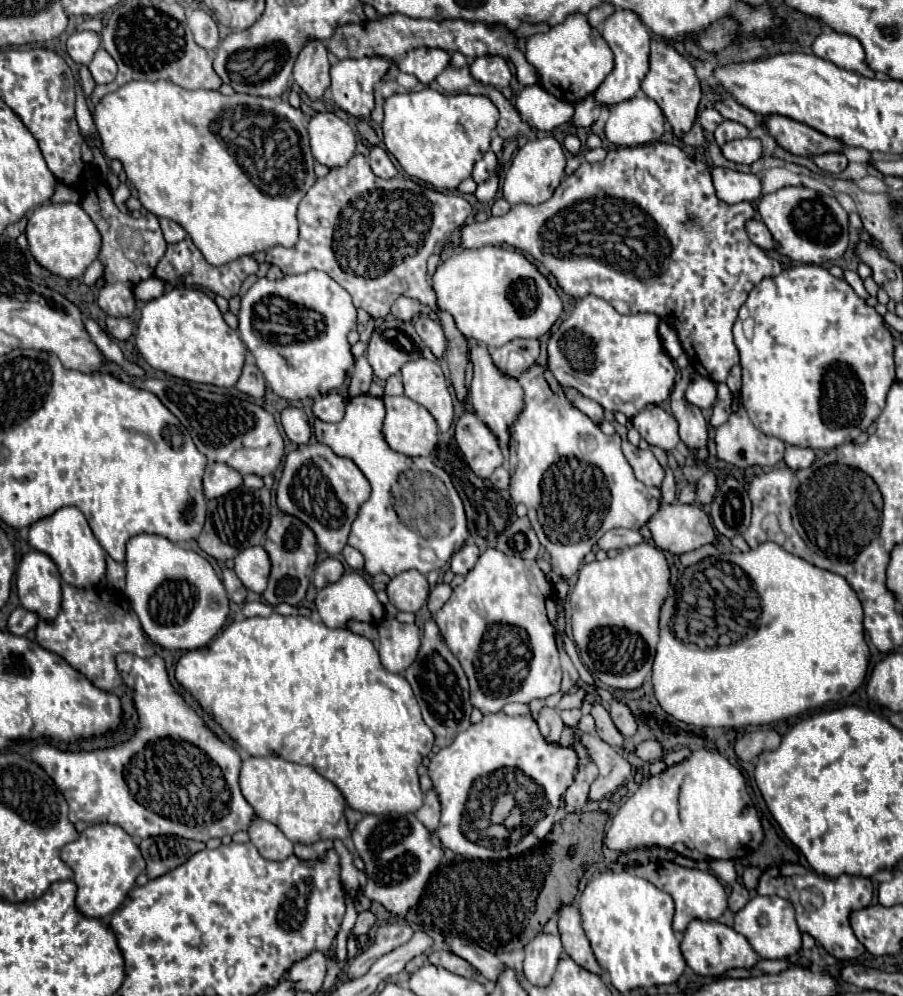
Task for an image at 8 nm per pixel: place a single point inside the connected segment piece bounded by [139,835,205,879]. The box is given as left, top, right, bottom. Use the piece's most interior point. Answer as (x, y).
(161, 854)

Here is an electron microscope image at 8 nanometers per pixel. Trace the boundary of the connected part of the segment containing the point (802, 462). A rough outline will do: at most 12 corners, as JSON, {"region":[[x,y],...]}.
{"region":[[787,447],[785,463],[793,471],[815,461],[813,449]]}

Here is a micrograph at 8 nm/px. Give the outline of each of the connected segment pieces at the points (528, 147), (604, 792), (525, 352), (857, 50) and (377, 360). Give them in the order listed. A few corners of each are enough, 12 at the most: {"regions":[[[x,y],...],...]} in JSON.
{"regions":[[[555,137],[533,139],[513,157],[503,197],[539,205],[565,177]],[[581,733],[579,745],[599,767],[591,801],[625,783],[631,765],[597,735]],[[537,339],[491,349],[495,367],[519,379],[539,357]],[[823,31],[811,45],[821,59],[865,77],[861,43],[845,33]],[[377,323],[367,359],[375,377],[399,373],[425,345],[411,323]]]}

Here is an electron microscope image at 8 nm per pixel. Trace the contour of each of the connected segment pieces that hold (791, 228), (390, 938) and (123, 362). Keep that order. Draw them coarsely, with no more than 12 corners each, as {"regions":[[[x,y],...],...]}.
{"regions":[[[809,187],[763,195],[777,251],[823,265],[849,245],[847,213]],[[383,923],[373,941],[349,963],[347,977],[355,979],[385,953],[413,937],[401,923]],[[85,319],[93,343],[107,361],[119,363],[129,375],[145,375],[141,367],[129,363],[121,349],[95,323]]]}

